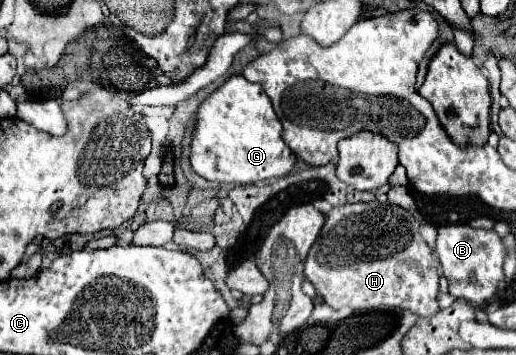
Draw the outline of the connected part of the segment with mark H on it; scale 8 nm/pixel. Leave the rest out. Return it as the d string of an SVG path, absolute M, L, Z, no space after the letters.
M371 201L333 207L327 213L327 221L305 259L303 273L323 301L333 309L353 307L359 311L369 311L379 307L399 307L415 313L417 317L433 317L441 309L437 303L439 261L435 259L433 249L423 241L419 233L419 221L415 221L407 209L397 205Z

